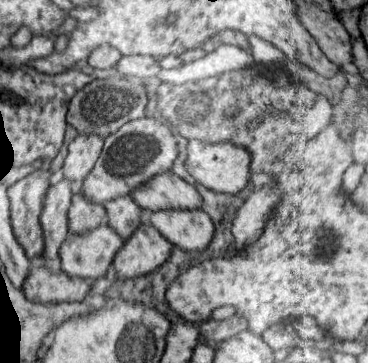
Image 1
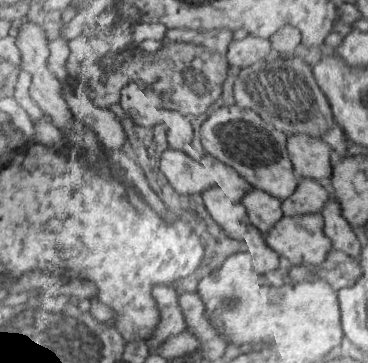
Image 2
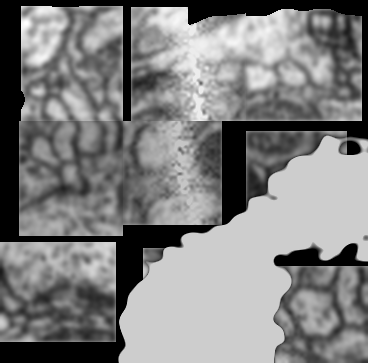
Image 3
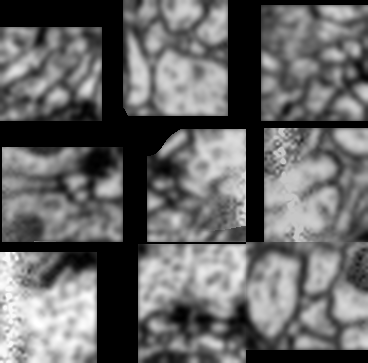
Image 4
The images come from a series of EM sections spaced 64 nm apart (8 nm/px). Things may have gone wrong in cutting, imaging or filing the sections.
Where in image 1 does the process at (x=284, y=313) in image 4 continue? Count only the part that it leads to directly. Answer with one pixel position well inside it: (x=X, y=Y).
(x=28, y=194)

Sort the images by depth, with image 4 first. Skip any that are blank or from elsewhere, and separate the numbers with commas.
4, 2, 3, 1

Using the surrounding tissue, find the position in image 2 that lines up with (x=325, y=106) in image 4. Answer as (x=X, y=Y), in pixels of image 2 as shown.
(x=32, y=79)

